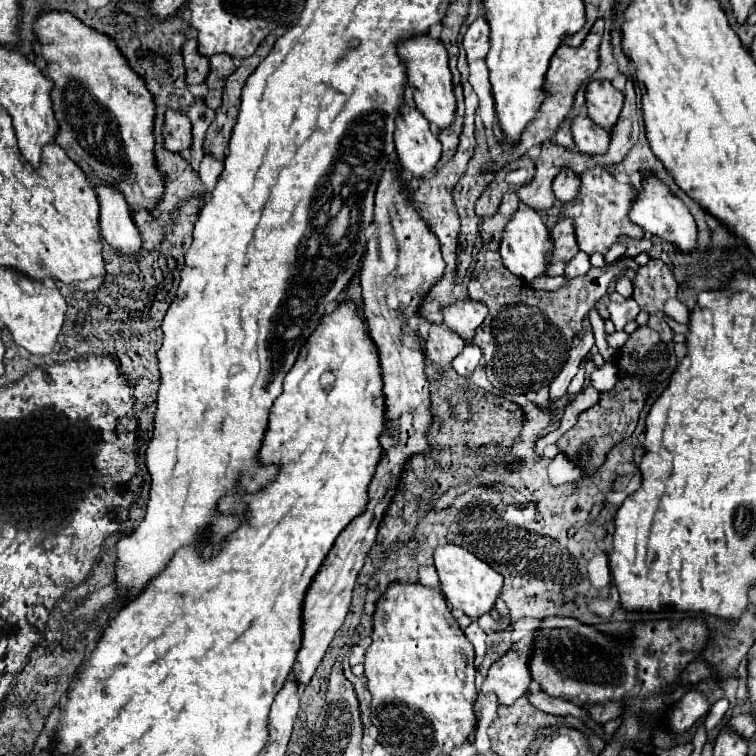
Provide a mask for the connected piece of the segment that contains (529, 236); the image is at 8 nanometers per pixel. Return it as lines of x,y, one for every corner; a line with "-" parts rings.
519,204
519,210
513,214
511,222
505,228
503,240
501,240
501,258
503,258
505,266
509,268
509,272
513,272
515,276
519,276
527,284
531,284
535,278
545,276
545,268
549,268
551,254
553,254
551,230
545,226
545,222
541,220
541,216
535,210

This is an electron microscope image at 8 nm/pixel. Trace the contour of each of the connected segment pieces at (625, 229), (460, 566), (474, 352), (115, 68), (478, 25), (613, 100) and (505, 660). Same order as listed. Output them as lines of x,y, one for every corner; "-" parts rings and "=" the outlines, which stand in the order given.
597,166
581,174
581,188
575,200
565,204
563,218
571,218
575,222
575,234
579,248
587,254
607,254
607,250
615,244
617,236
627,234
633,238
643,238
645,230
637,228
637,224
629,222
629,208
635,196
635,188
631,184
617,182
605,168
=
453,544
439,546
435,550
435,568
437,568
439,580
441,580
441,592
443,592
445,600
449,602
449,606
461,610
463,614
467,614
473,620
491,612
497,598
501,596
503,576
497,574
489,564
475,558
471,552
467,552
461,546
453,546
=
465,344
465,350
453,360
451,366
455,368
455,372
459,372
459,376
471,376
479,366
481,358
481,350
475,344
=
45,12
35,24
37,38
41,42
41,52
45,60
45,76
53,80
53,110
59,122
57,144
67,152
67,156
83,168
83,172
91,178
91,184
113,184
113,186
97,186
97,196
101,204
101,236
121,254
135,258
141,252
141,234
131,218
131,210
147,210
161,202
161,192
165,192
165,178
157,172
157,162
153,160
155,152
155,104
153,94
145,88
145,82
125,64
125,58
113,44
113,40
83,22
79,22
69,12
=
485,16
477,18
469,26
469,30
465,32
465,38
463,38
463,46
465,46
469,62
487,56
487,50
489,50
489,24
487,24
=
591,80
587,86
587,112
589,118
605,128
605,132
613,132
613,124
617,124
617,116
623,108
623,92
619,92
609,80
=
523,638
505,656
491,664
481,692
493,692
499,704
513,704
529,690
529,656
533,656
533,638

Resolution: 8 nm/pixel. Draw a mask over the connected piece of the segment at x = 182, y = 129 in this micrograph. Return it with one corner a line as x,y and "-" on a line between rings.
169,110
165,114
165,130
163,130
163,138
165,138
165,148
171,152
181,152
181,150
189,150
191,148
191,122
183,112
173,112

